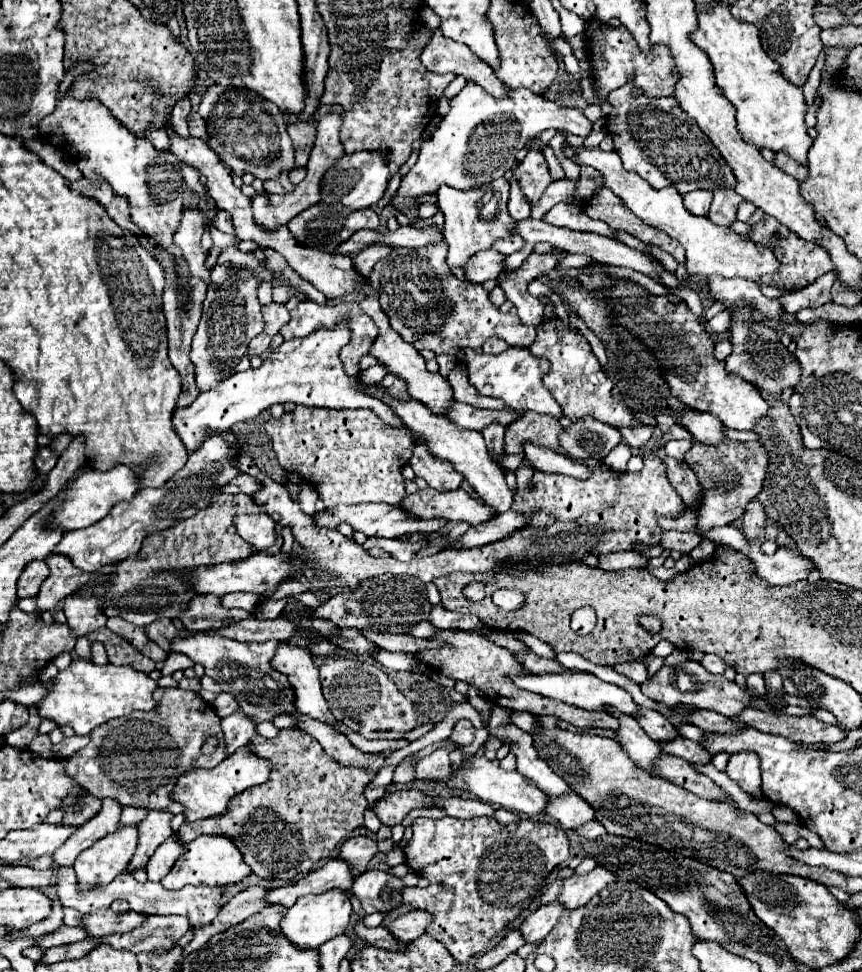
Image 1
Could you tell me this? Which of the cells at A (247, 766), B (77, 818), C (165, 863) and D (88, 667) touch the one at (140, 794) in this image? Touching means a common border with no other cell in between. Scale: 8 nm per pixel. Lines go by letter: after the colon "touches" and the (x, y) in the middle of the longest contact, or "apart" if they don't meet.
A: touches (190, 770)
B: touches (93, 795)
C: apart
D: touches (130, 712)

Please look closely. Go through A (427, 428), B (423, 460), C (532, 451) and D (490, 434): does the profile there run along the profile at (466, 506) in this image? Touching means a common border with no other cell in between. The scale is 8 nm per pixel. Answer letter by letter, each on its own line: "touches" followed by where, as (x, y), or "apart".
A: touches (485, 503)
B: touches (443, 491)
C: apart
D: apart

